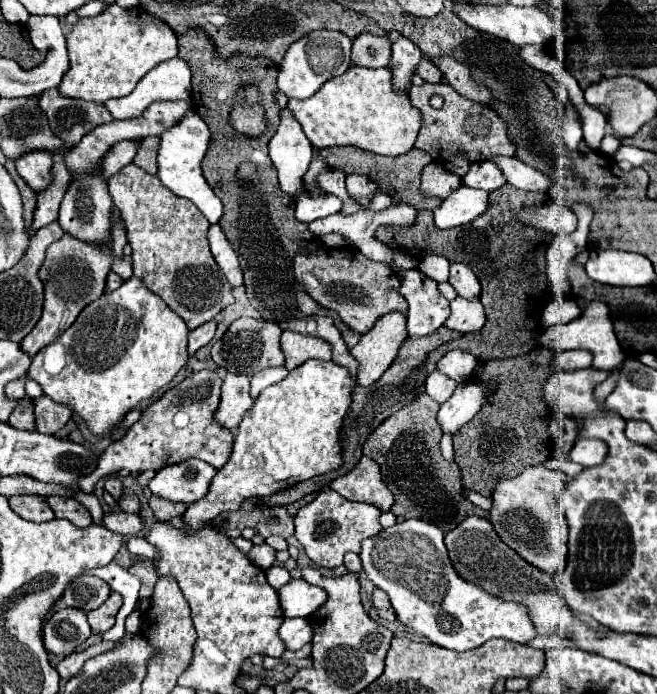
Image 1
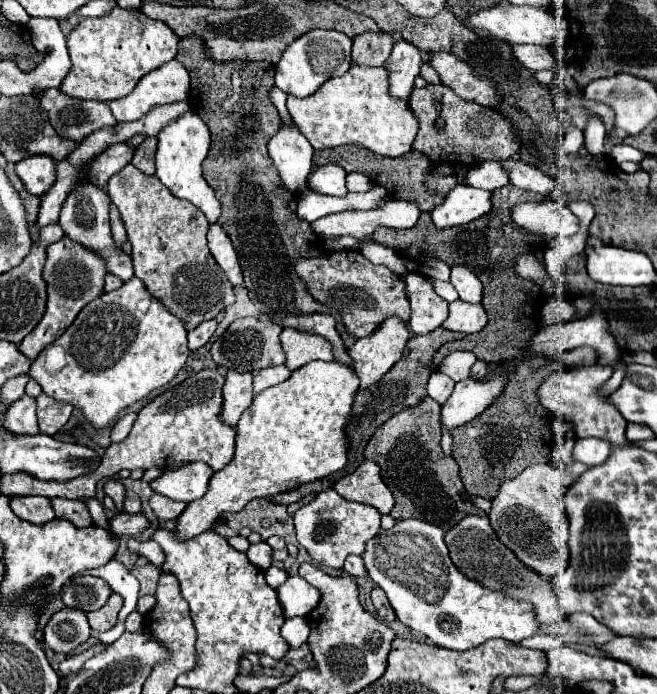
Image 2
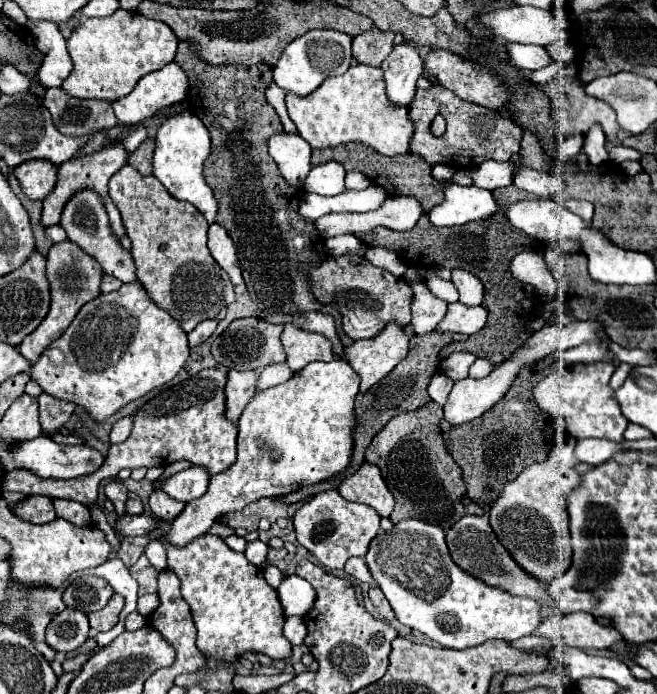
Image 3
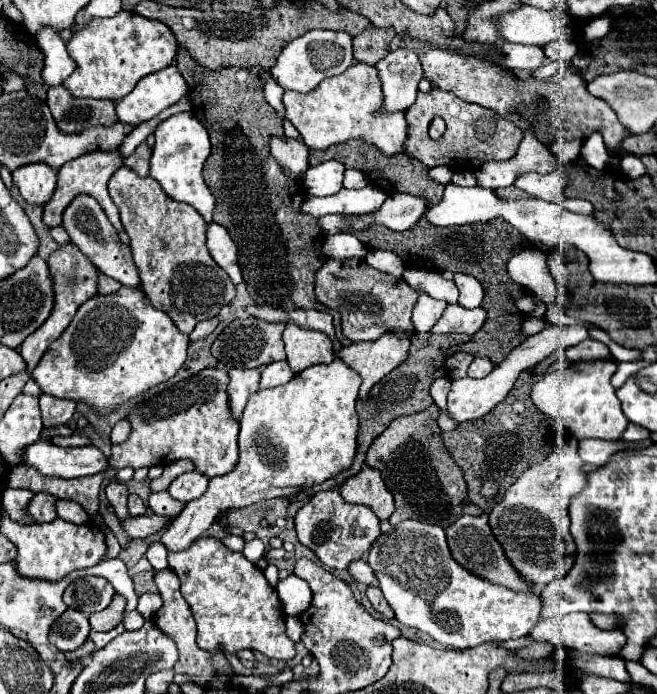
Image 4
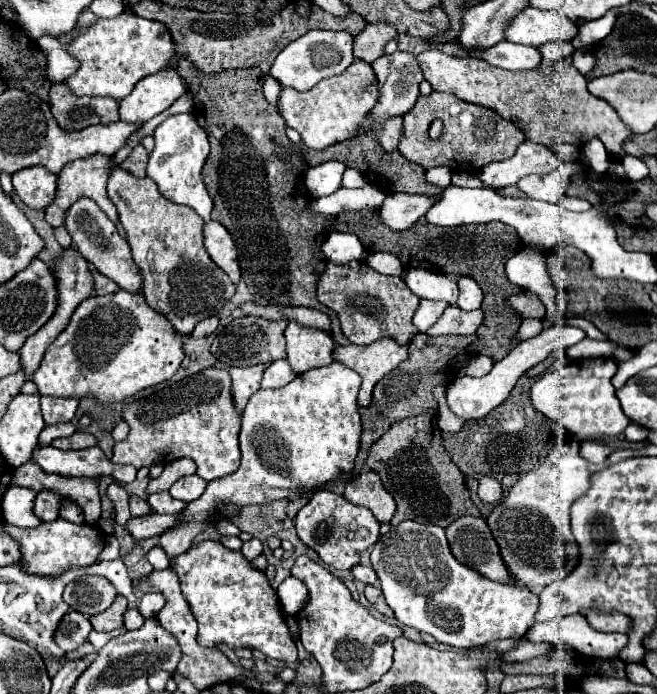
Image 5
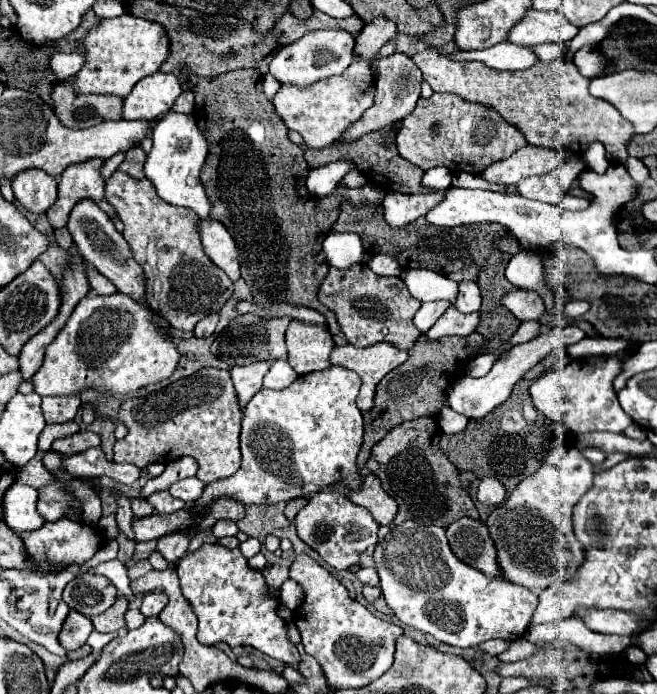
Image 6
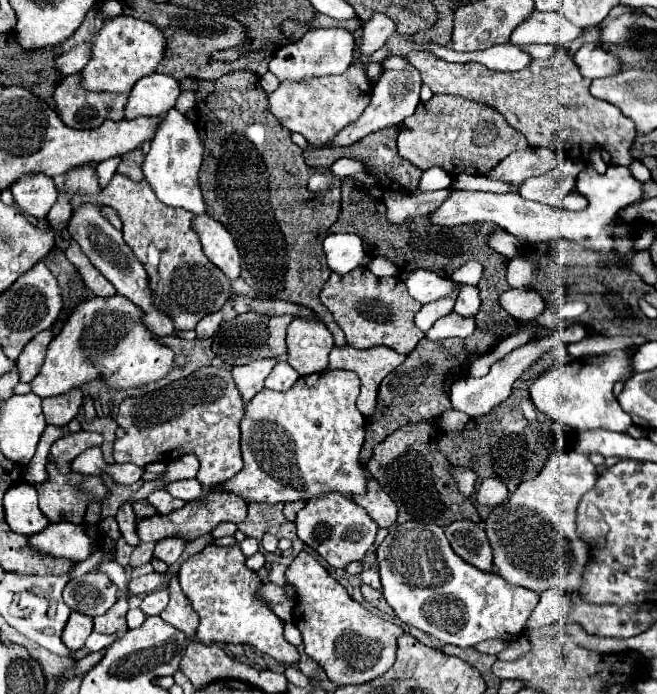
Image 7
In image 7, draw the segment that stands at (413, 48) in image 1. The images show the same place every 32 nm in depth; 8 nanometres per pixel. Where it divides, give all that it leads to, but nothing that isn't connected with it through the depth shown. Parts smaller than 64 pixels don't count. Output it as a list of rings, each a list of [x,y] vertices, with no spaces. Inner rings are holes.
[[[402,56],[386,58],[382,62],[382,68],[384,68],[382,78],[372,88],[372,100],[370,100],[368,108],[364,110],[364,114],[356,122],[352,122],[348,128],[344,128],[340,134],[336,134],[336,138],[332,142],[328,142],[326,146],[348,146],[348,144],[360,140],[364,134],[370,134],[384,126],[402,124],[402,120],[406,120],[408,116],[414,114],[416,106],[420,104],[420,90],[423,84],[418,70]]]

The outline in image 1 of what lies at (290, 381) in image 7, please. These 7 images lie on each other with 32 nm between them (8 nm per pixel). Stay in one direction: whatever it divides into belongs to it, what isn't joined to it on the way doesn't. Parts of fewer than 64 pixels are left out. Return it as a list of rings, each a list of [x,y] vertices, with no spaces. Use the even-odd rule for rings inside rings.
[[[278,366],[278,368],[264,368],[260,372],[256,372],[252,376],[252,388],[250,388],[250,396],[252,398],[258,398],[258,394],[266,388],[266,386],[272,386],[280,380],[284,380],[288,376],[288,370],[284,366]]]

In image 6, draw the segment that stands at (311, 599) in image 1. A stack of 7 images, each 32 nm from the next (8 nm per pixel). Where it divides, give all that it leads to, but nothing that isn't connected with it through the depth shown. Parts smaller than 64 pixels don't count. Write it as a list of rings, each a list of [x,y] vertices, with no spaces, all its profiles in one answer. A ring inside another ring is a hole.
[[[286,580],[282,586],[280,586],[280,596],[282,596],[282,602],[290,608],[290,610],[296,610],[298,606],[300,606],[300,602],[302,602],[302,598],[304,598],[304,592],[302,592],[302,588],[296,584],[296,582],[292,582],[292,580]]]

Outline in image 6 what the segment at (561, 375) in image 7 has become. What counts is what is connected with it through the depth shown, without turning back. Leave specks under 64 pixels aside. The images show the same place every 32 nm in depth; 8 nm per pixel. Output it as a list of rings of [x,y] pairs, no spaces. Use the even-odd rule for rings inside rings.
[[[622,354],[612,356],[592,356],[574,360],[558,370],[548,370],[536,378],[530,386],[530,396],[534,406],[548,418],[568,426],[574,434],[604,430],[604,432],[622,433],[631,425],[632,419],[620,408],[620,402],[614,394],[612,382],[622,372],[624,358]]]

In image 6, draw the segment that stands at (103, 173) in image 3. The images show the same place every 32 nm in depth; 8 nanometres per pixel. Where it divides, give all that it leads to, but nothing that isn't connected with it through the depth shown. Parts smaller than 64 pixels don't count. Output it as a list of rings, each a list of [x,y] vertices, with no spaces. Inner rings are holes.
[[[88,160],[82,164],[72,164],[64,170],[62,180],[58,184],[58,200],[46,212],[52,228],[64,228],[68,222],[70,208],[80,198],[94,200],[110,218],[116,216],[114,208],[104,200],[104,180],[100,176],[102,160]]]

